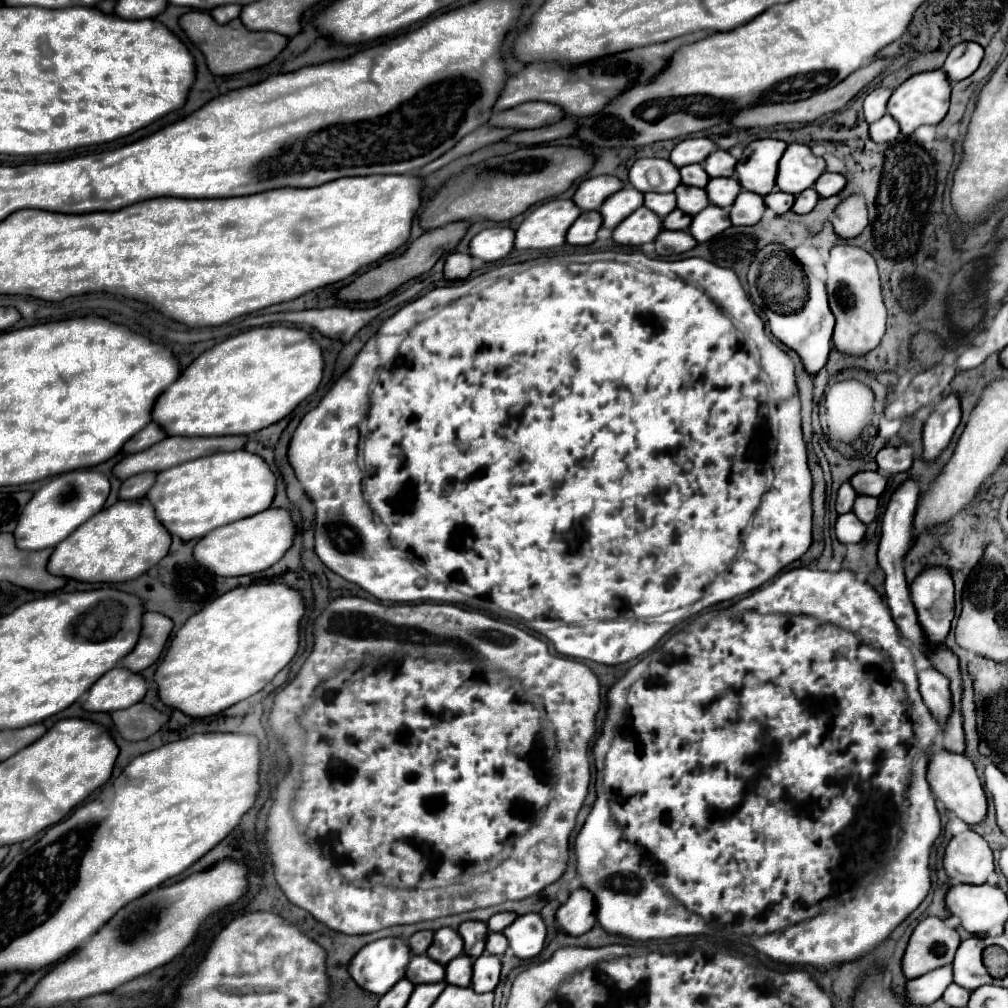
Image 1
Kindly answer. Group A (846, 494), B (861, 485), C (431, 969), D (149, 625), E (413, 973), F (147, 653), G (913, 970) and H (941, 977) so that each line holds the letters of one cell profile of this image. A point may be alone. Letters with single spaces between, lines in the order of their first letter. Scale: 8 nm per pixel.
A
B
C E
D F
G
H

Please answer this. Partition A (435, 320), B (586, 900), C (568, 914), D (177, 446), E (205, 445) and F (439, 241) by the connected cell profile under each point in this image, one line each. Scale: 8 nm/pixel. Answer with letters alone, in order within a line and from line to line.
A
B C
D E
F

